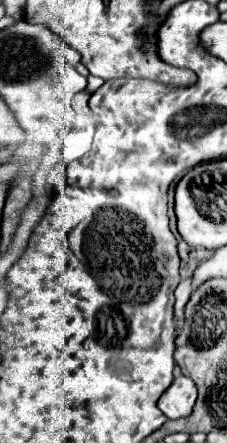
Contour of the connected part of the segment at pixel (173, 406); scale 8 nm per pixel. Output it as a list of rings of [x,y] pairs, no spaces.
[[[180,376],[158,400],[158,408],[166,414],[166,418],[178,420],[190,416],[194,402],[196,402],[196,384],[190,378]]]

